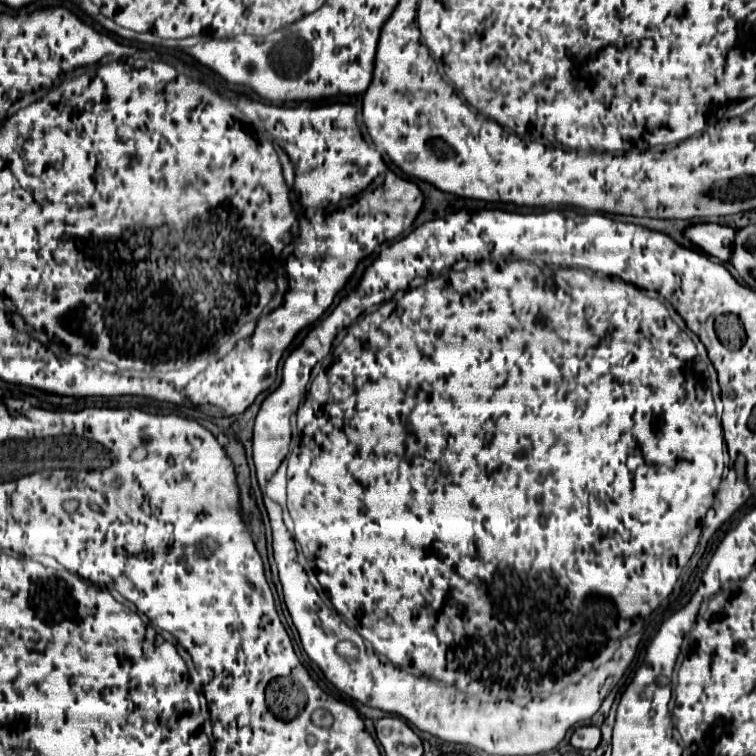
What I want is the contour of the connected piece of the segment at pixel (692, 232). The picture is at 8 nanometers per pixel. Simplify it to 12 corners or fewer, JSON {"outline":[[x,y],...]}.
{"outline":[[718,223],[686,229],[686,239],[728,263],[736,231]]}

